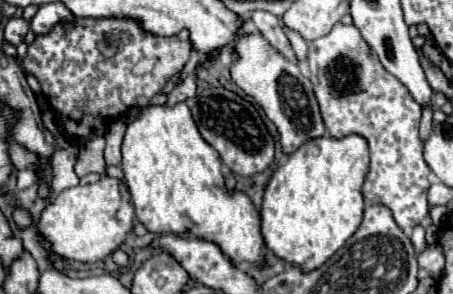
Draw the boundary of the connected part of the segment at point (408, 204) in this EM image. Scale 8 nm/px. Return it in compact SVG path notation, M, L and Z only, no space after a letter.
M338 22L330 30L330 34L312 40L310 48L308 48L308 62L310 62L310 72L312 72L310 80L312 80L314 94L318 98L320 112L322 112L328 134L336 140L346 138L350 134L358 134L358 136L366 138L366 142L368 142L370 170L366 174L366 180L362 186L364 198L372 204L388 206L392 210L396 224L406 232L412 226L420 224L424 218L428 220L426 196L428 196L428 188L430 188L428 174L432 170L422 156L424 144L418 138L418 122L420 122L422 108L412 100L408 90L392 74L388 74L382 68L378 56L374 56L370 44L366 44L364 36L358 32L356 26L346 26L346 24Z

